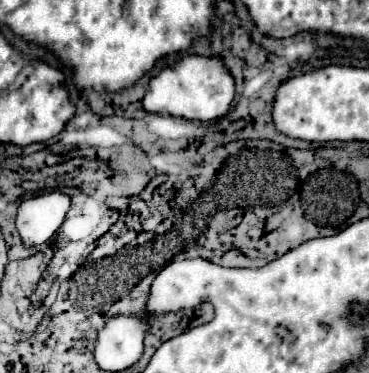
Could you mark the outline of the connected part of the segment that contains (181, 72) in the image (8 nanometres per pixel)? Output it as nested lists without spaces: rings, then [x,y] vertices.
[[[189,54],[177,64],[159,72],[151,78],[147,94],[143,98],[143,108],[155,114],[171,114],[187,120],[215,120],[227,114],[235,96],[235,84],[229,70],[223,66],[219,56],[195,56]]]

